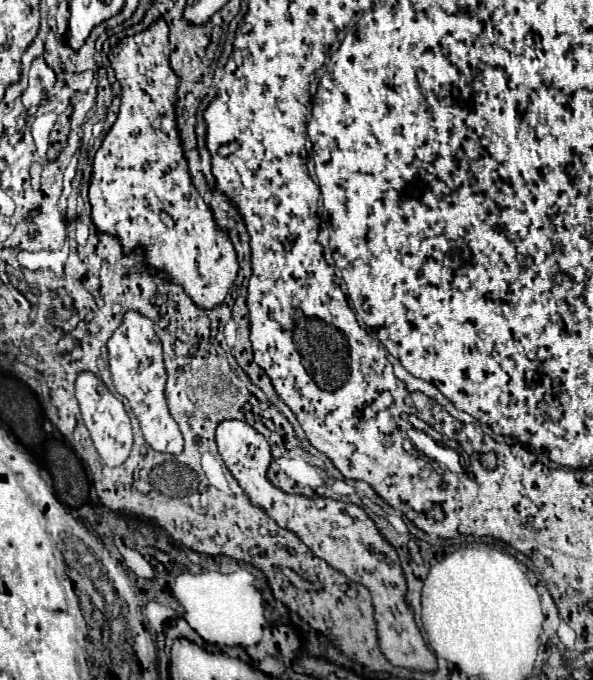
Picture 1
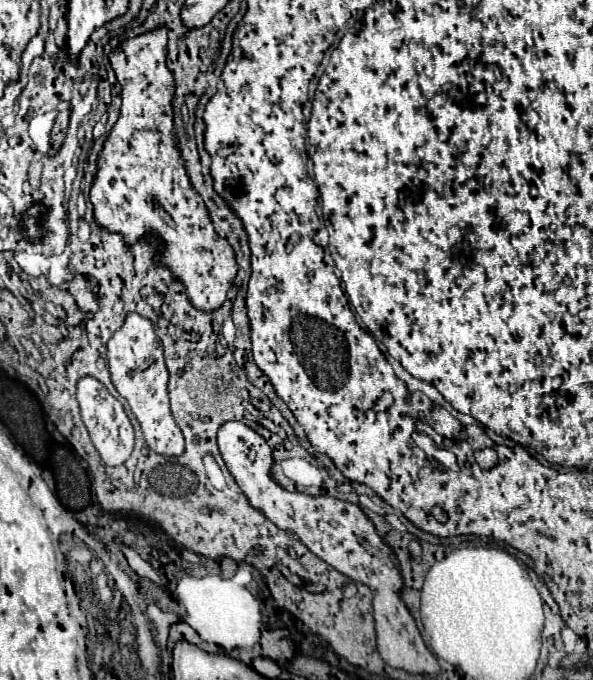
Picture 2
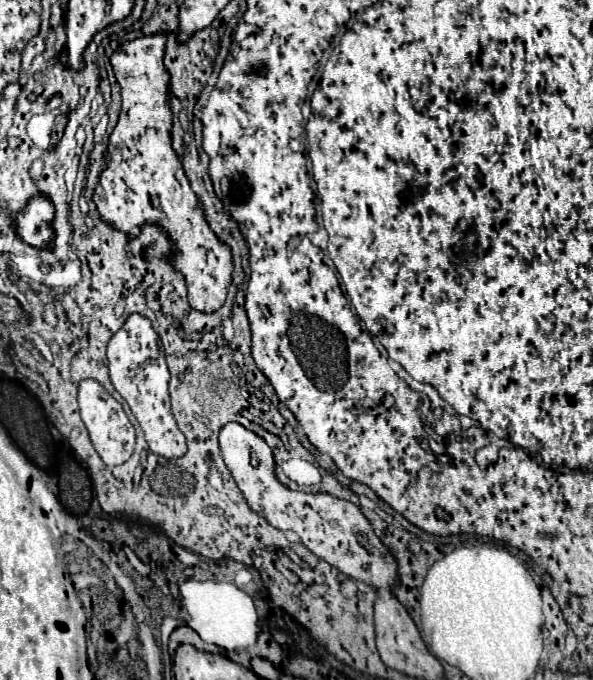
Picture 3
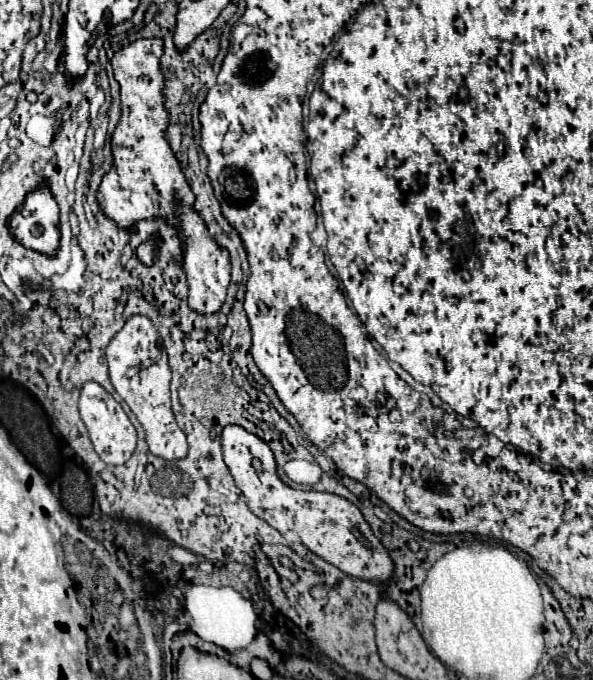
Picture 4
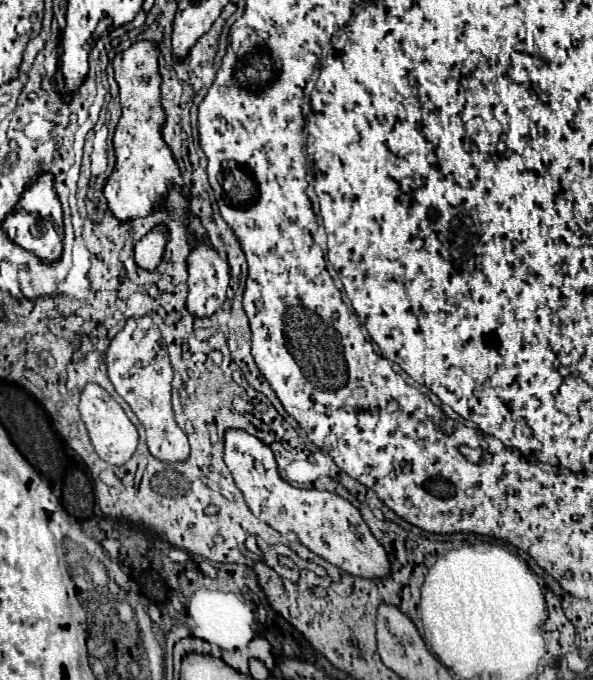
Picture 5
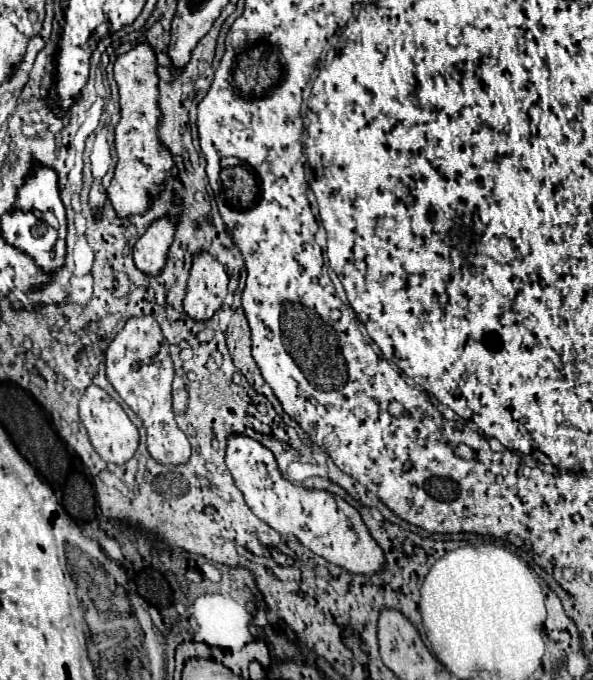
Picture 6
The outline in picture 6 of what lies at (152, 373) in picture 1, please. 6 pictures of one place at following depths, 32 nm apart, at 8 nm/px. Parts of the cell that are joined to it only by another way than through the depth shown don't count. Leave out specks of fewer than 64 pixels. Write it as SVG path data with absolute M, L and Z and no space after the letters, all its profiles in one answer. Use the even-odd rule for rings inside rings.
M152 316L130 318L124 330L106 350L108 382L120 398L142 418L148 432L148 452L158 464L186 464L190 458L190 442L176 426L172 412L172 380L174 364L162 328Z

